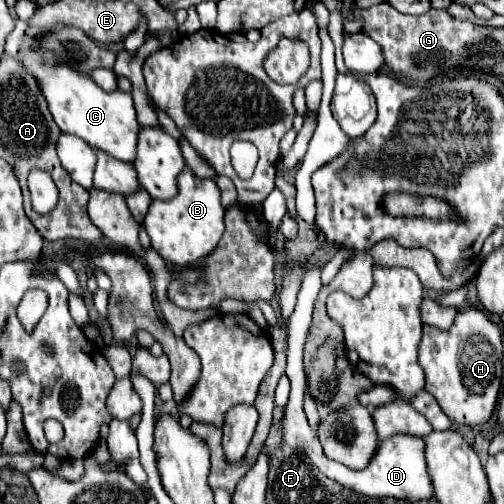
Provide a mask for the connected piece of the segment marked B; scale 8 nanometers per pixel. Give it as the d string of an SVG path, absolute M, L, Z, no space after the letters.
M189 169L177 177L177 197L169 201L151 201L149 211L143 219L147 235L151 237L153 249L173 265L197 263L203 259L221 239L223 223L223 205L219 201L219 187L211 179L199 179Z

